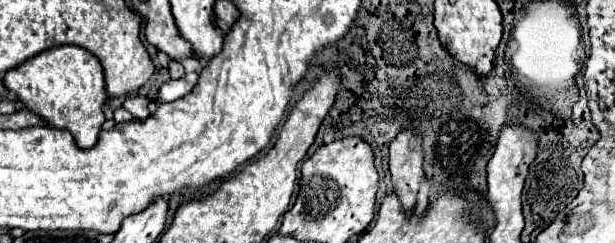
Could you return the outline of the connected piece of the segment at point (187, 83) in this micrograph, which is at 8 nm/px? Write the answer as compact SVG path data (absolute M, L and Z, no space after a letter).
M193 72L193 74L185 74L185 76L179 78L179 80L169 80L167 84L161 86L159 98L161 98L163 102L173 102L173 100L183 98L185 94L189 94L189 92L195 88L197 78L199 78L199 76Z

